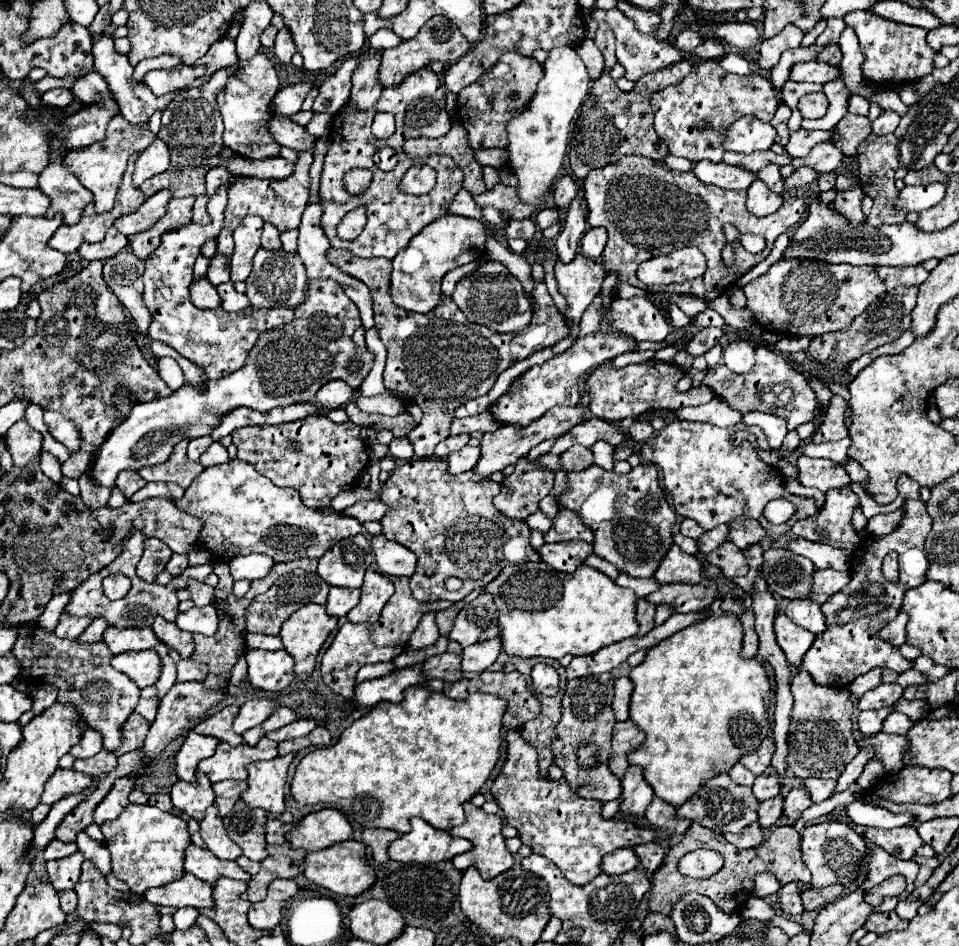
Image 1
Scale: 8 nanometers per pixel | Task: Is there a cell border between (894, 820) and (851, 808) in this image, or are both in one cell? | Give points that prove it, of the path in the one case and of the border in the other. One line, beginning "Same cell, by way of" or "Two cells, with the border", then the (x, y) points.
Same cell, by way of (873, 816)

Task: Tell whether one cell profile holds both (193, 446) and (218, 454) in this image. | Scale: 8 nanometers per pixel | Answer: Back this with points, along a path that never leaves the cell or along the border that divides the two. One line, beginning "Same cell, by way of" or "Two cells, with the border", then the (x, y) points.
Two cells, with the border (199, 462), (200, 457), (206, 452), (206, 449), (208, 449), (208, 447), (210, 447), (210, 445), (213, 442)

